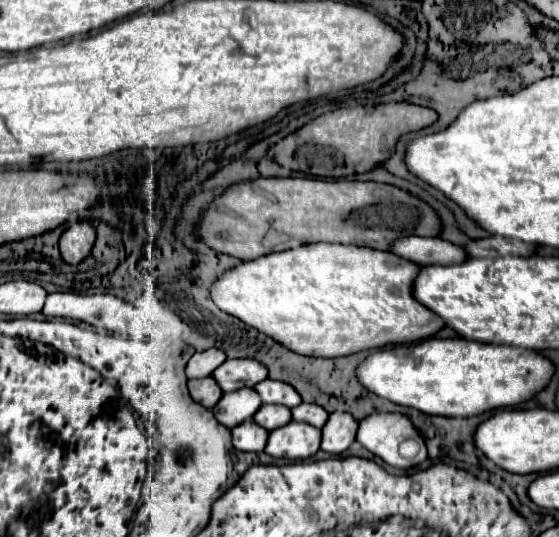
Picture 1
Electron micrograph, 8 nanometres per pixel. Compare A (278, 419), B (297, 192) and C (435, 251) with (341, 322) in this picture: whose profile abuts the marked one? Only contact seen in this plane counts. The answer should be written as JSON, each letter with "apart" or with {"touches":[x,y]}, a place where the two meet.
{"A":"apart","B":{"touches":[316,242]},"C":{"touches":[406,258]}}

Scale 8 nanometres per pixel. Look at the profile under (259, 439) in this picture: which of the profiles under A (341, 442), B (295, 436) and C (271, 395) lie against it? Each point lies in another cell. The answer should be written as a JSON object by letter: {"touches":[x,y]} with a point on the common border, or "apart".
{"A":"apart","B":{"touches":[266,442]},"C":"apart"}

